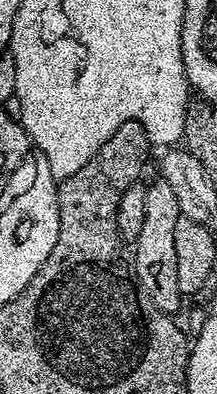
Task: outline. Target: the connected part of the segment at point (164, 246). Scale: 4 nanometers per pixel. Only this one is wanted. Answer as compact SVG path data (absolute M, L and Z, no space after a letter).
M161 177L158 180L158 183L150 182L145 188L147 214L143 217L143 230L135 241L137 252L132 252L131 262L137 278L141 280L141 289L149 294L155 309L165 315L176 316L183 297L175 281L175 225L183 218L183 199L178 195L176 187L169 183L168 178Z

